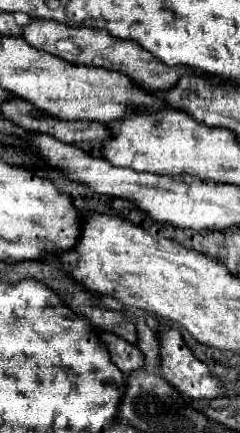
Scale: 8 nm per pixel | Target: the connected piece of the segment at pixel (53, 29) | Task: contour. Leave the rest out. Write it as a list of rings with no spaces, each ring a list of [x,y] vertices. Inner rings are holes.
[[[31,20],[25,26],[25,34],[23,38],[37,50],[55,54],[67,62],[75,62],[75,64],[89,64],[89,66],[101,66],[101,68],[109,68],[109,70],[117,70],[123,72],[127,76],[131,76],[131,80],[149,90],[149,92],[165,92],[169,88],[173,88],[181,76],[187,74],[197,74],[197,70],[189,68],[189,66],[167,66],[161,60],[157,60],[151,52],[147,52],[145,48],[141,48],[135,40],[119,40],[113,38],[107,30],[97,30],[97,28],[73,28],[73,26],[65,26],[59,24],[55,20]]]

